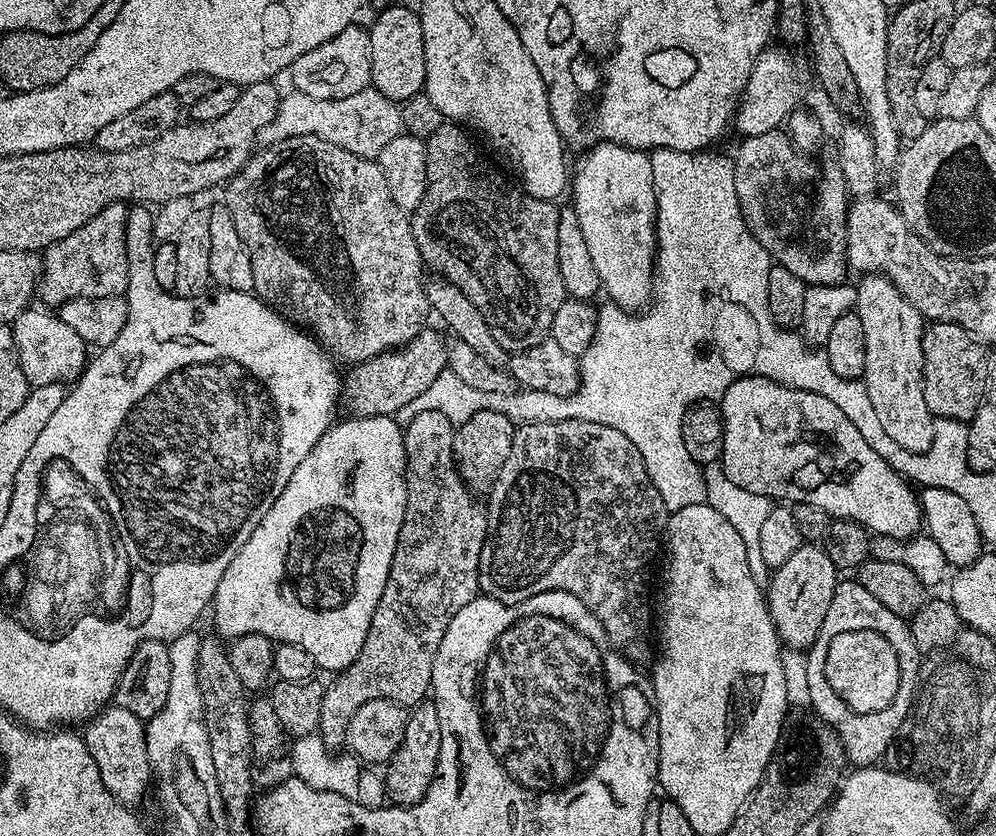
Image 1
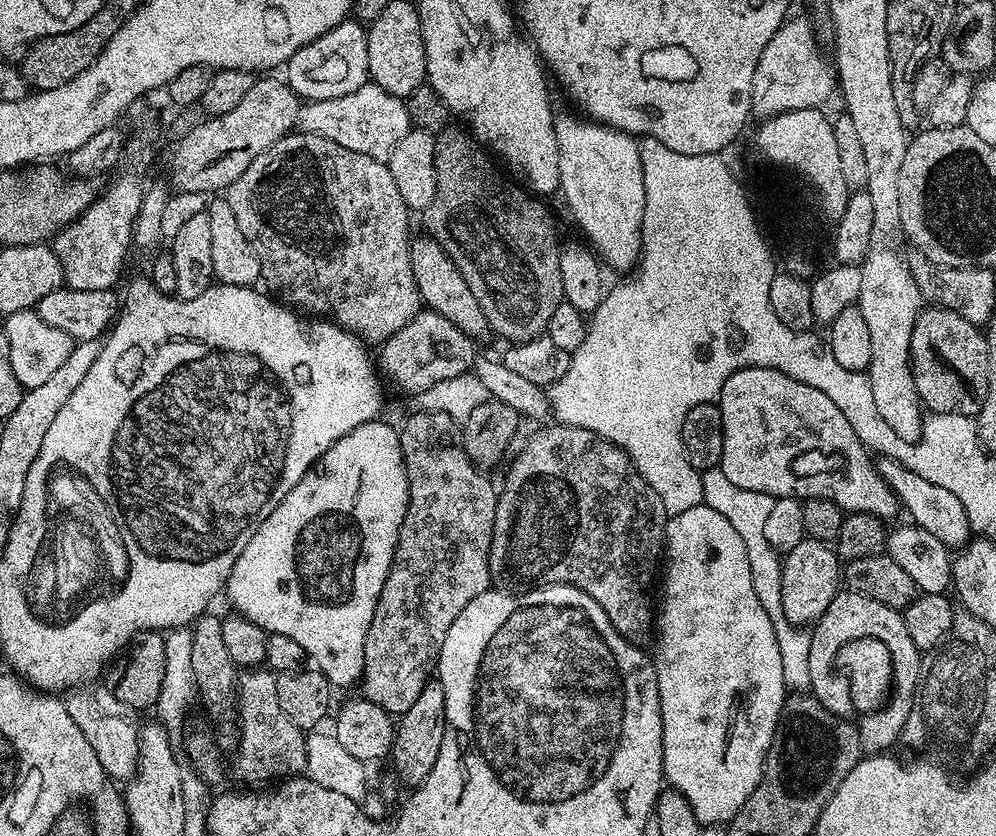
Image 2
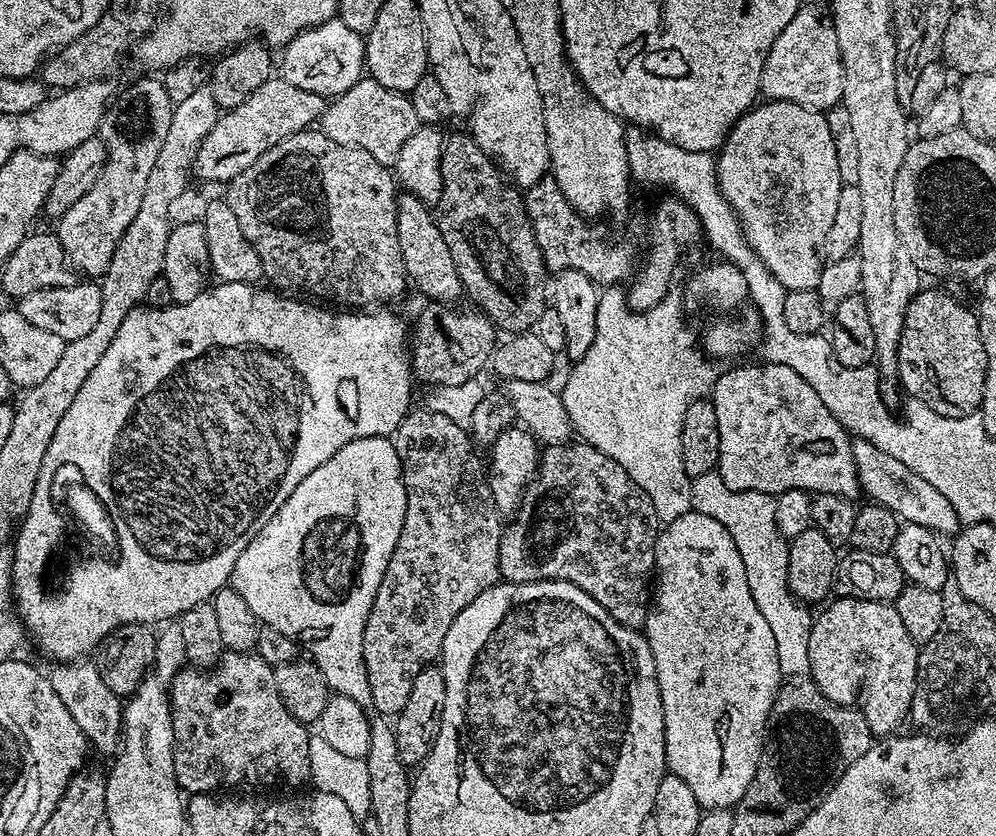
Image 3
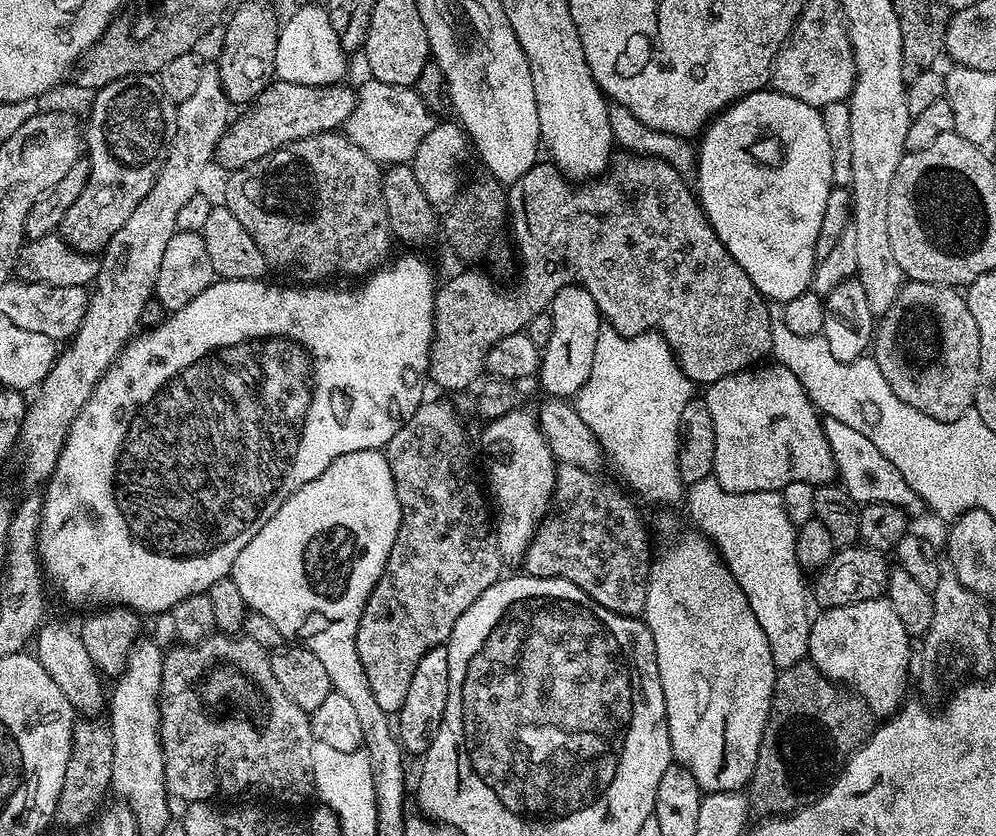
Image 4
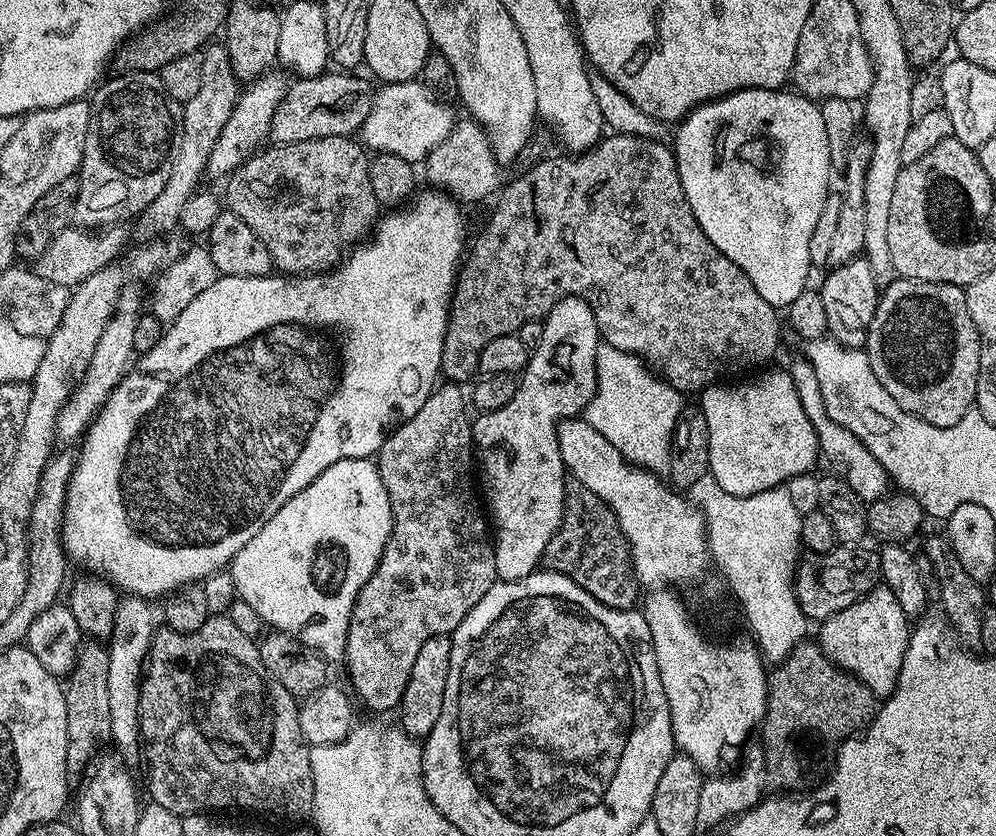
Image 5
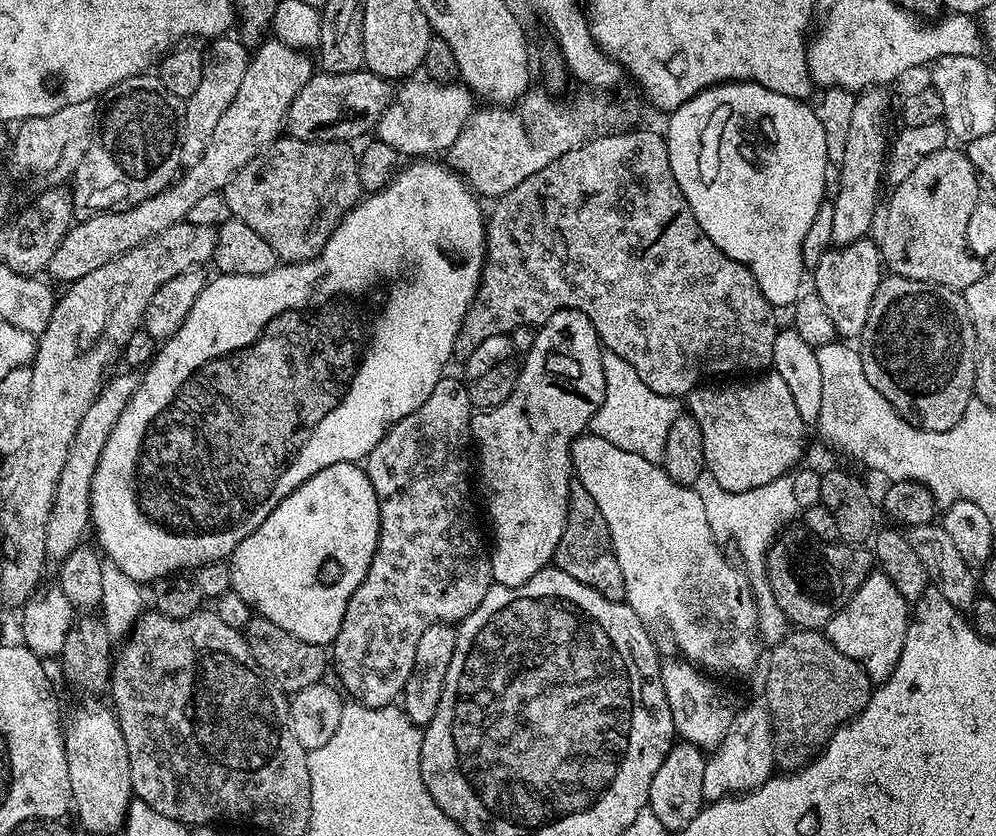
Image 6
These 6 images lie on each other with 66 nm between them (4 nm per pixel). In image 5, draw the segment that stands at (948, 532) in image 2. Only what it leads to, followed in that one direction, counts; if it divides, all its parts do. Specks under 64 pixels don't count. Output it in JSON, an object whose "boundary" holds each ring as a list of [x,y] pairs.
{"boundary":[[[796,354],[789,364],[786,364],[786,371],[790,374],[790,382],[794,382],[794,390],[798,390],[798,399],[802,402],[802,410],[806,418],[810,418],[810,426],[814,426],[814,434],[818,438],[821,457],[826,461],[833,473],[843,476],[844,481],[862,498],[865,502],[871,502],[888,495],[890,491],[890,477],[885,472],[882,462],[866,450],[866,446],[854,434],[850,434],[844,426],[838,426],[834,418],[826,414],[826,402],[822,398],[822,390],[819,389],[818,376],[814,374],[814,366],[804,359],[803,355]]]}

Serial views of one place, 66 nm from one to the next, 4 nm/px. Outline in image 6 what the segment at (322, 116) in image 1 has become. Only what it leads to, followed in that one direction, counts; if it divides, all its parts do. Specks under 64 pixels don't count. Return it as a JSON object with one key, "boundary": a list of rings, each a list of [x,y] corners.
{"boundary":[[[427,78],[416,79],[405,79],[395,89],[390,106],[382,114],[374,132],[379,140],[386,142],[386,146],[394,146],[401,157],[432,158],[447,153],[454,144],[454,138],[462,134],[462,126],[472,118],[474,94],[460,82],[435,84]]]}

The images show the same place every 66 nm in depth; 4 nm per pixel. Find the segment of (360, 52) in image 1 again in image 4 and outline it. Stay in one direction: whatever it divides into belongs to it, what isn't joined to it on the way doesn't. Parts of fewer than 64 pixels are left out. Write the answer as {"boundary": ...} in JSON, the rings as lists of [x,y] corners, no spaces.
{"boundary":[[[302,5],[289,20],[283,21],[280,42],[282,55],[276,60],[276,67],[286,74],[290,82],[298,82],[302,86],[326,86],[341,83],[345,79],[349,57],[340,44],[334,26],[330,26],[327,7]]]}

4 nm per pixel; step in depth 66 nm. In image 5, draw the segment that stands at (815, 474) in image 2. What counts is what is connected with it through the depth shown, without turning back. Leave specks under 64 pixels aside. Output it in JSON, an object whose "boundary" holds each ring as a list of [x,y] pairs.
{"boundary":[[[786,370],[763,372],[761,371],[759,374],[756,374],[761,374],[761,376],[756,376],[753,380],[744,380],[741,384],[724,384],[728,382],[709,384],[698,396],[698,399],[700,399],[698,400],[698,407],[706,418],[706,430],[708,431],[708,445],[710,446],[708,470],[711,476],[718,482],[718,486],[722,486],[722,490],[726,490],[726,494],[749,496],[750,494],[762,494],[762,490],[779,488],[787,485],[788,480],[798,474],[812,472],[815,469],[816,460],[819,461],[821,459],[818,438],[814,434],[814,426],[810,426],[810,418],[806,418],[806,414],[802,410],[802,402],[798,399],[798,390],[794,390],[794,382],[790,382],[790,374]]]}

